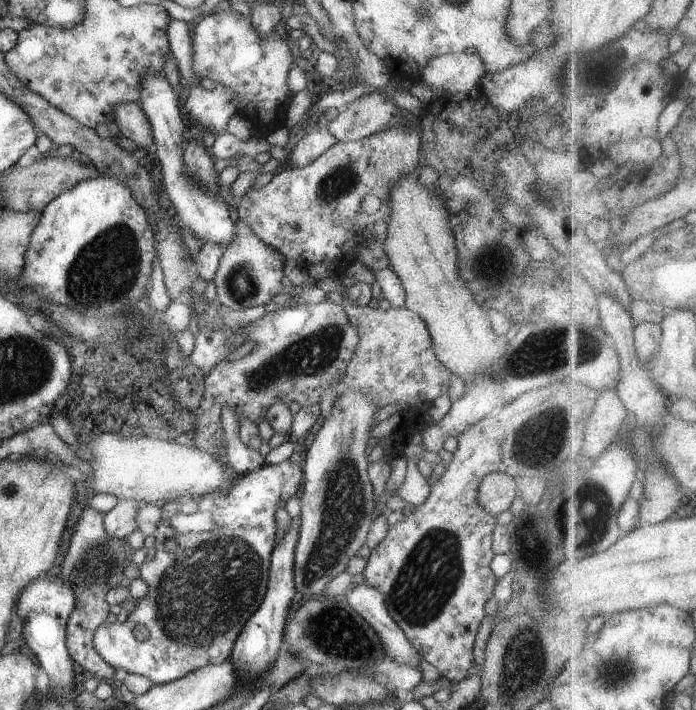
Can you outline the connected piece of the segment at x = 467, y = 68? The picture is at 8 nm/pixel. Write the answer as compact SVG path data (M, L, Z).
M448 53L434 57L421 70L422 81L436 88L444 88L452 95L466 94L478 87L480 78L486 73L478 54Z

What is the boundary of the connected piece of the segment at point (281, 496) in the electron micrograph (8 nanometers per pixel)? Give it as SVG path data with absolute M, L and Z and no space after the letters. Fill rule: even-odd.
M289 460L284 461L277 465L271 465L264 463L262 468L258 468L254 472L245 474L238 478L234 475L236 480L231 484L231 487L227 490L227 493L222 491L208 493L202 495L200 498L182 498L176 501L167 501L162 504L162 517L159 522L157 530L154 532L155 545L150 551L149 557L140 566L140 578L148 584L148 592L144 597L135 600L135 608L132 612L128 612L126 621L123 623L108 623L106 621L103 625L100 625L93 636L93 645L98 654L108 663L110 666L116 668L123 668L128 673L136 673L146 678L149 678L154 685L168 684L169 682L174 682L179 678L185 677L188 673L198 670L200 667L206 665L217 665L229 660L230 653L232 652L236 637L240 634L244 623L252 616L253 612L258 610L260 603L263 601L264 595L267 591L267 584L269 583L269 562L272 551L274 550L275 544L279 539L279 529L275 521L275 512L278 509L284 509L286 502L290 500L293 496L298 494L300 490L300 484L302 484L302 465L290 464ZM178 514L200 514L202 516L202 524L208 524L210 528L204 530L204 532L177 532L172 529L172 524L170 524L170 518L172 516L178 516ZM170 538L175 538L178 542L176 550L174 552L166 552L164 550L164 542ZM136 624L144 625L148 629L148 640L146 642L140 642L136 640L132 630Z

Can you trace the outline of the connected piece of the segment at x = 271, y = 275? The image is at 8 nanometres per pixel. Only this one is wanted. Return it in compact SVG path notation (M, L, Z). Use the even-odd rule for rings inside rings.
M236 219L233 241L227 244L213 278L218 304L233 310L269 304L282 292L280 280L283 276L284 263L284 257L273 247L263 243L252 232L247 222Z

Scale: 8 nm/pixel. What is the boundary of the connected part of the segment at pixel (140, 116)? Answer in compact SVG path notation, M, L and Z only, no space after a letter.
M138 103L115 106L114 122L120 130L120 136L126 136L139 148L152 149L152 127L146 113Z

